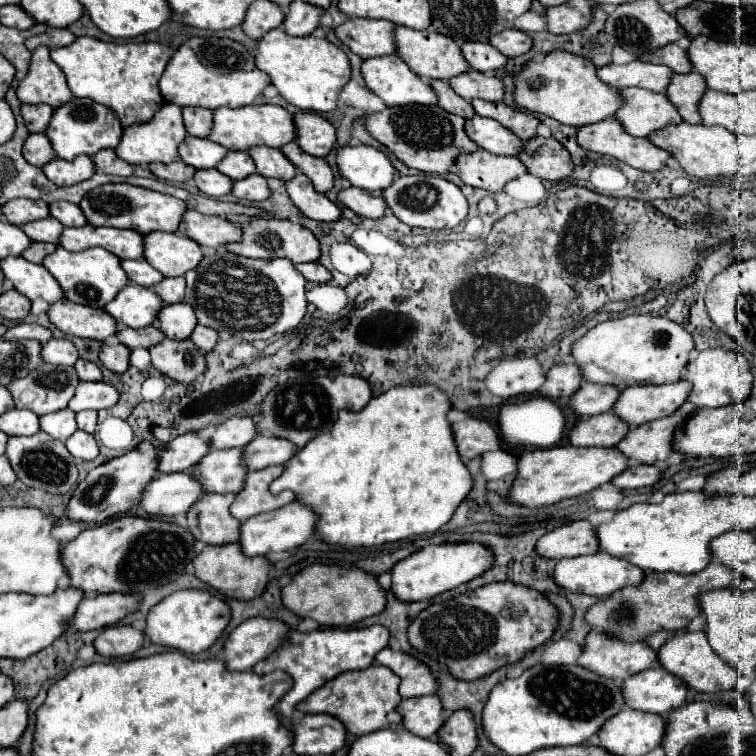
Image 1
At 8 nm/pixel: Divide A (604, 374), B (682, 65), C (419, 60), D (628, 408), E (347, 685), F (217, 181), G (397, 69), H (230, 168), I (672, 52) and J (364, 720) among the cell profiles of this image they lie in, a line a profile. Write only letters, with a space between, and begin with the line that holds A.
A
B I
C
D
E J
F
G
H

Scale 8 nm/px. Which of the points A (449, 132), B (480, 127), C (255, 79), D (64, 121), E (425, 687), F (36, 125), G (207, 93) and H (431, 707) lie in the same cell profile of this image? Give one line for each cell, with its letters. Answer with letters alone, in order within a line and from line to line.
A
B
C G
D
E
F
H

